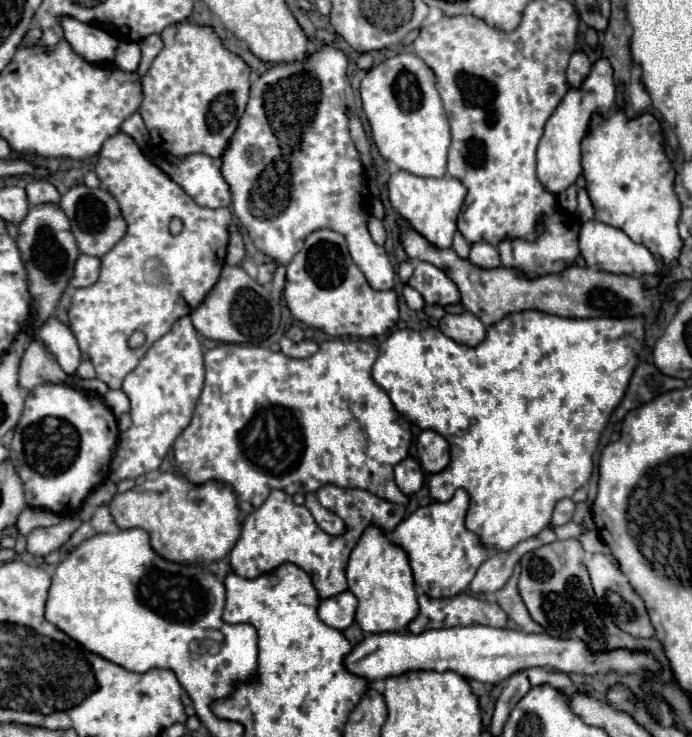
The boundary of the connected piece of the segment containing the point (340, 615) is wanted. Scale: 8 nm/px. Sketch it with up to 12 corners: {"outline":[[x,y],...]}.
{"outline":[[345,590],[323,598],[317,614],[331,628],[355,620],[357,598]]}

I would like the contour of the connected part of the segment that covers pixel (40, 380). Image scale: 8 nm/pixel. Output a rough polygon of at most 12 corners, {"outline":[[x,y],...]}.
{"outline":[[31,340],[21,358],[19,386],[67,380],[49,348]]}

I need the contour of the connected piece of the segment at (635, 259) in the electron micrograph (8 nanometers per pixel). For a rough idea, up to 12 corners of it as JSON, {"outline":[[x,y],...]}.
{"outline":[[581,224],[589,268],[641,276],[659,270],[653,254],[623,230]]}

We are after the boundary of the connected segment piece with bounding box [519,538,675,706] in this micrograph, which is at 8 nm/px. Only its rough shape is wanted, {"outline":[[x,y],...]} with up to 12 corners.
{"outline":[[577,538],[521,558],[519,594],[549,636],[595,652],[649,650],[675,704],[657,638],[633,638],[597,606]]}

